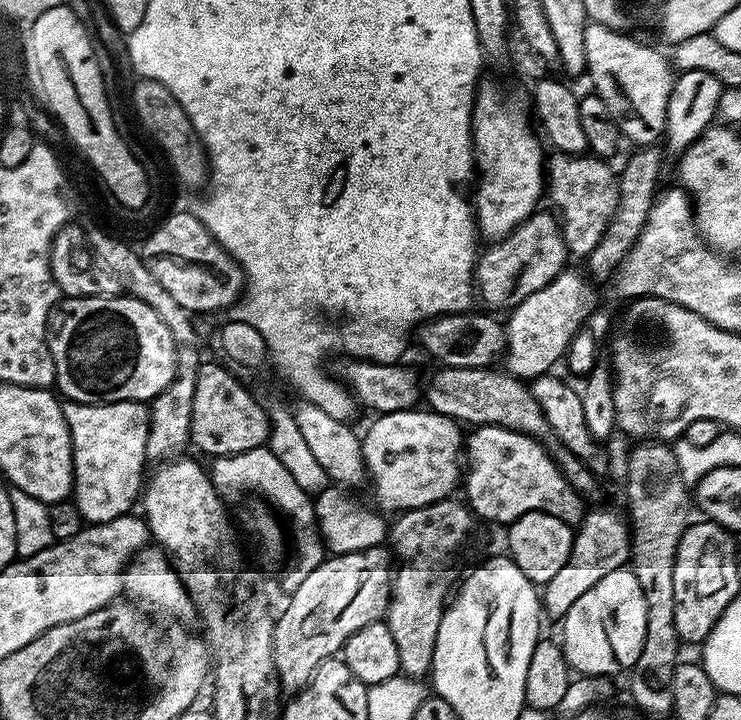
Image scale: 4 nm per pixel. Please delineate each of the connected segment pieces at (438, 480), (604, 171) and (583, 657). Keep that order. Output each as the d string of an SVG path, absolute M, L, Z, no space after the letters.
M431 410L418 411L377 415L374 419L376 421L369 426L368 433L363 433L362 436L360 450L364 456L364 471L370 484L372 480L372 492L376 495L375 507L385 513L399 514L410 508L421 508L439 500L449 499L462 480L461 425L450 417Z
M552 154L547 157L546 196L552 199L553 209L560 208L561 237L573 257L587 258L590 250L602 242L602 234L606 234L614 210L618 210L618 176L608 164L611 163L607 159L591 154Z
M631 567L614 570L606 574L602 582L590 586L590 590L570 606L562 627L559 639L573 673L609 678L631 670L634 662L638 662L638 654L642 654L642 642L646 642L646 597Z

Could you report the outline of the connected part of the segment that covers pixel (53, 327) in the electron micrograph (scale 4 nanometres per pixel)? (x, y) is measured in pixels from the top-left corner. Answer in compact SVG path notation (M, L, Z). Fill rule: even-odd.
M127 294L61 299L50 317L48 349L54 358L55 387L65 401L74 404L109 404L123 400L151 402L170 386L176 369L176 347L170 330L166 330L166 322L162 322L146 302Z

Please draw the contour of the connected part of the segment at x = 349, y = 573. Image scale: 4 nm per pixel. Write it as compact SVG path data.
M387 547L365 548L361 552L329 555L287 597L288 605L275 617L272 625L272 661L276 667L279 687L288 694L295 694L308 685L308 680L318 670L323 660L333 659L343 649L351 636L362 626L377 623L387 613L390 599L390 568L388 572Z

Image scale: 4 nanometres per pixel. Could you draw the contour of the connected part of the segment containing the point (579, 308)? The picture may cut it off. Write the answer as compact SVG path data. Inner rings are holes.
M563 270L548 285L535 290L534 294L507 313L502 364L511 376L531 382L537 376L551 373L555 369L552 367L565 359L574 334L581 331L583 324L580 323L591 314L596 304L596 296L591 288L593 285L581 276Z

